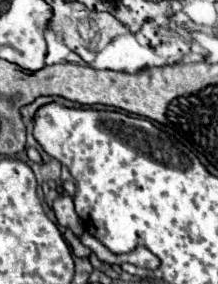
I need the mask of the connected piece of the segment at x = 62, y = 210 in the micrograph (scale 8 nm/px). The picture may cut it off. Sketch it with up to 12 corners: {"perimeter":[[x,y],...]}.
{"perimeter":[[70,195],[54,201],[54,213],[62,227],[76,237],[84,233]]}

